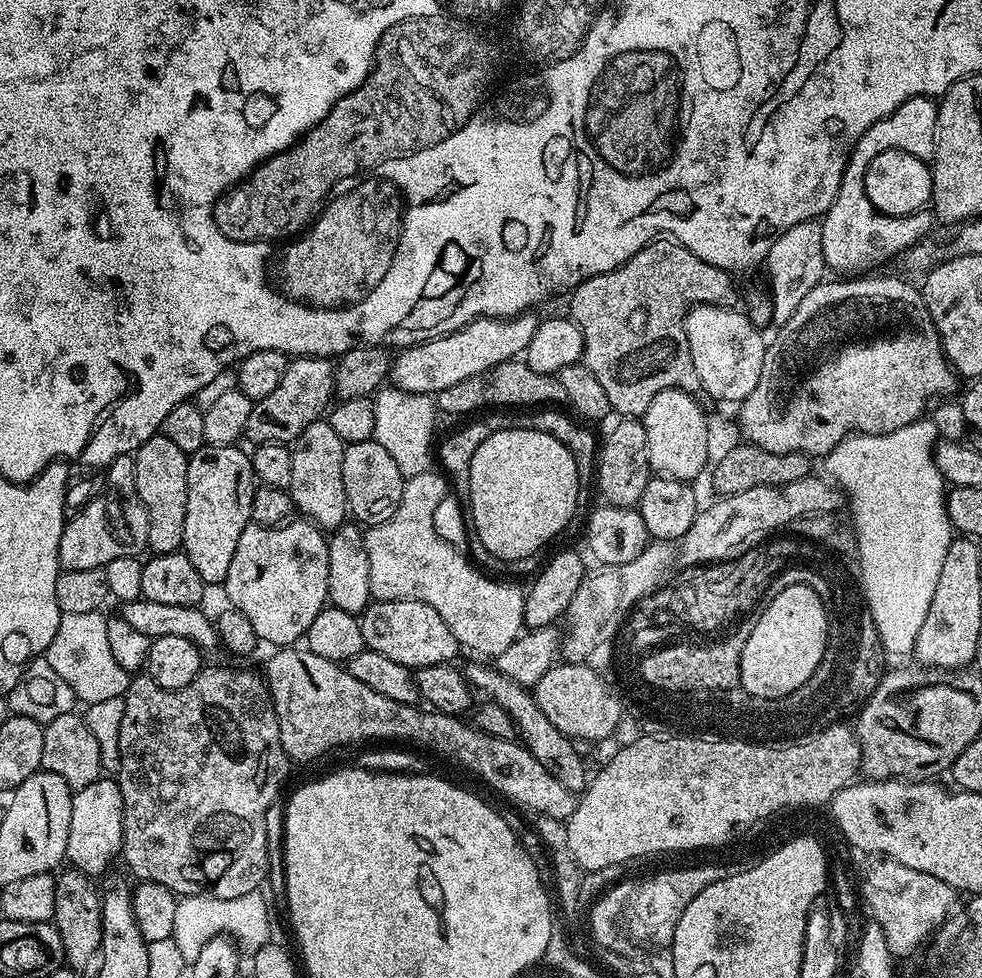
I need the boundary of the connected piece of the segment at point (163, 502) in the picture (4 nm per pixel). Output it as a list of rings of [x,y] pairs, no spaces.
[[[163,434],[152,436],[134,453],[138,498],[142,498],[142,506],[146,506],[148,548],[153,553],[178,552],[183,549],[186,530],[188,458],[189,453],[178,450],[178,446],[174,446],[174,442],[170,442],[170,438],[166,438]]]

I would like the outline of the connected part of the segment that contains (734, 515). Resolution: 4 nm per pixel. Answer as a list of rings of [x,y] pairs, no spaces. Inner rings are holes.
[[[810,474],[798,482],[790,482],[781,488],[769,484],[752,484],[746,490],[724,494],[721,500],[713,502],[709,508],[701,507],[694,518],[694,526],[686,530],[679,549],[678,560],[684,566],[707,566],[721,560],[733,560],[746,554],[769,539],[779,528],[800,520],[803,516],[832,514],[845,503],[846,497],[839,487],[831,488],[816,474]]]

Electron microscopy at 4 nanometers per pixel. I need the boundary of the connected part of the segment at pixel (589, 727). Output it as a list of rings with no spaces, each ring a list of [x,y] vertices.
[[[557,662],[550,670],[546,670],[546,674],[542,674],[542,678],[538,678],[536,687],[531,689],[531,694],[538,702],[542,714],[546,714],[546,718],[550,718],[550,722],[558,726],[563,736],[576,742],[606,738],[608,740],[622,719],[621,697],[609,687],[605,677],[599,671],[596,673],[590,665],[588,662]]]

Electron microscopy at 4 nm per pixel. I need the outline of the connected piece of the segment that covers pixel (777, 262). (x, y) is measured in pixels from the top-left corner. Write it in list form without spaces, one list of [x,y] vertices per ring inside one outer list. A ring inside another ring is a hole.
[[[819,219],[798,222],[798,226],[790,226],[774,243],[768,251],[766,269],[772,279],[772,324],[779,326],[785,324],[798,310],[798,302],[814,290],[825,279],[826,265],[822,254],[822,223]]]

